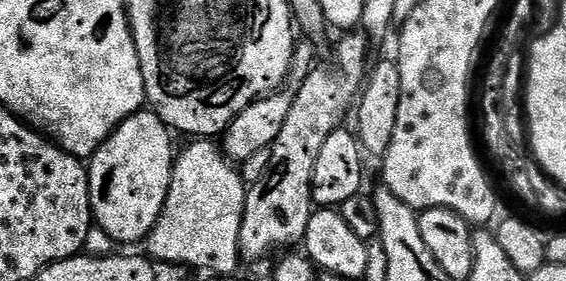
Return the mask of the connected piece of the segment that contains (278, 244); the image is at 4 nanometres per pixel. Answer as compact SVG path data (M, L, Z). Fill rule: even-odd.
M346 33L341 38L334 51L334 68L315 69L304 82L297 84L284 129L280 129L280 137L276 137L270 147L270 170L260 177L260 181L249 184L240 225L243 264L258 263L273 251L293 248L290 247L293 243L301 244L306 238L308 221L315 210L312 169L316 169L316 157L320 157L320 148L331 133L336 133L345 124L342 122L349 111L351 114L368 78L366 62L372 50L370 40L362 33Z

